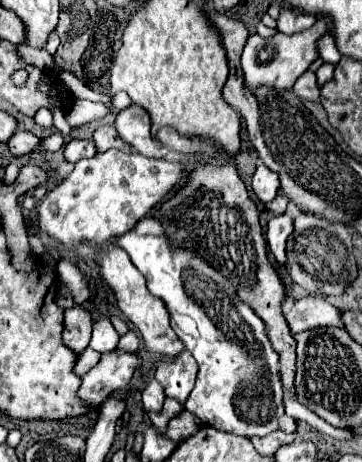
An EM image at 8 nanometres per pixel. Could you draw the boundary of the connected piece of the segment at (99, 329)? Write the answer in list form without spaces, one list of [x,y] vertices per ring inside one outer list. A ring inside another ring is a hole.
[[[100,318],[94,322],[92,326],[92,338],[90,338],[90,348],[100,352],[100,354],[106,354],[110,350],[116,350],[118,346],[118,332],[114,330],[112,322],[108,318]]]

